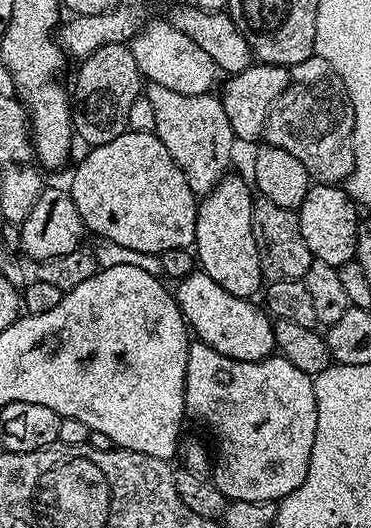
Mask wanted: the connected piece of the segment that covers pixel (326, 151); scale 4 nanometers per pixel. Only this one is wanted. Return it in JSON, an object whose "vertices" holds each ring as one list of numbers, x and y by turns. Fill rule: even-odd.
{"vertices":[[313,56,290,67,285,92,281,92,267,117,265,142,269,146,285,148,285,152,297,156,316,183,343,184,355,171,351,147,354,127,351,94,341,76,329,60]]}

